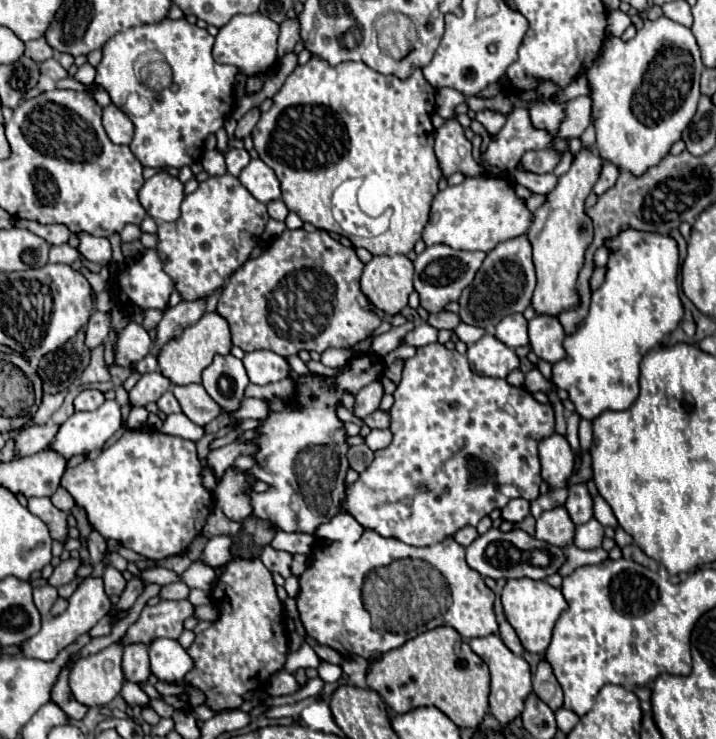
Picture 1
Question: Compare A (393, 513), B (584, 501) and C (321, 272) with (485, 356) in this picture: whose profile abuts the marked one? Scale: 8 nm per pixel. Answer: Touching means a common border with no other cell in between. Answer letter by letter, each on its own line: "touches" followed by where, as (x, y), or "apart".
A: touches (478, 372)
B: apart
C: apart

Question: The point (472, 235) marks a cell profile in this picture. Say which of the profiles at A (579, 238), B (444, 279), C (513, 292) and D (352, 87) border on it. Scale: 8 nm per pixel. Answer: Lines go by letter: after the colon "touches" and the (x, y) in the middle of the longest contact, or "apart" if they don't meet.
A: touches (532, 222)
B: touches (456, 249)
C: touches (505, 241)
D: touches (429, 214)

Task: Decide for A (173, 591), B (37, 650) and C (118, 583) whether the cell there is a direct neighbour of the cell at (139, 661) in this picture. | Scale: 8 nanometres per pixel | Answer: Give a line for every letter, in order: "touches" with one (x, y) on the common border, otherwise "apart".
A: apart
B: apart
C: apart

